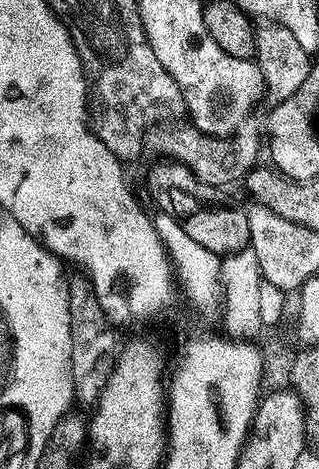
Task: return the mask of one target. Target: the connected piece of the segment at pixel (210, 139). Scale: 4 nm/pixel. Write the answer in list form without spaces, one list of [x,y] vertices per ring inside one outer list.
[[[248,111],[242,117],[241,129],[230,136],[208,135],[190,123],[182,124],[177,120],[168,120],[152,128],[145,136],[143,154],[156,157],[154,159],[169,159],[188,167],[200,181],[219,189],[226,188],[227,183],[239,184],[257,166],[266,131],[266,119],[262,113]]]

